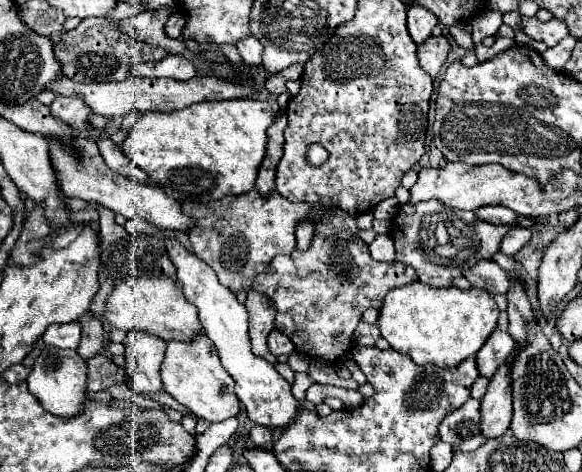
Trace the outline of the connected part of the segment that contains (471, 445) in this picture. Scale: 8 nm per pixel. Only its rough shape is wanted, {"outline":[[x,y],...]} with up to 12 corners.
{"outline":[[483,434],[455,446],[455,450],[473,452],[487,442]]}

